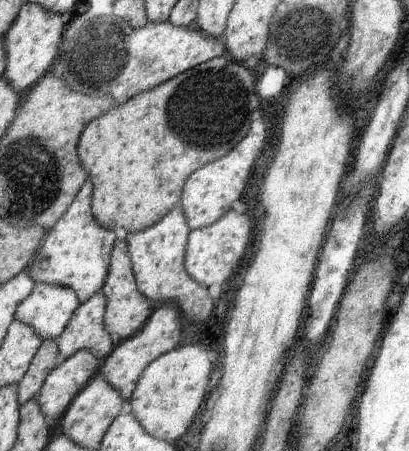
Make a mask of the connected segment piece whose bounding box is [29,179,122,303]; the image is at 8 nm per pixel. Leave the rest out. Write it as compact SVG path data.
M89 179L83 184L82 191L66 215L48 232L47 240L44 241L29 270L36 284L61 284L73 288L81 303L87 302L91 296L95 296L105 287L110 274L112 252L115 243L122 236L120 232L110 231L99 224L94 214L93 200L94 185Z

